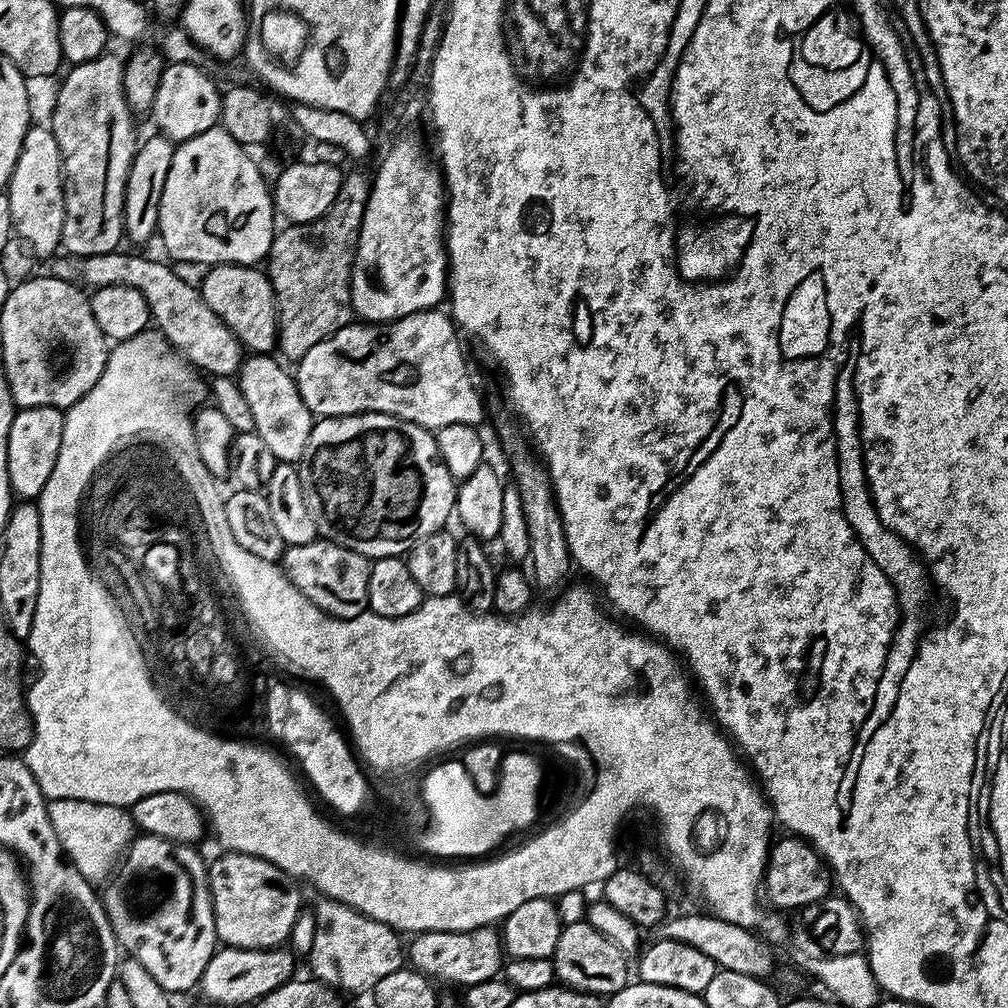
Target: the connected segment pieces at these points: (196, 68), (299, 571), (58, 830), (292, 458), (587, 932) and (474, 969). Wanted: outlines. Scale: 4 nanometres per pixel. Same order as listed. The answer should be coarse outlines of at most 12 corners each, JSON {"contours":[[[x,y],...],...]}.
{"contours":[[[198,64],[161,71],[150,111],[174,142],[220,124],[221,89]],[[323,538],[287,545],[282,571],[321,612],[368,608],[369,557]],[[48,800],[82,878],[107,881],[138,832],[128,808]],[[272,354],[240,365],[256,435],[296,462],[314,417]],[[587,919],[561,927],[556,980],[607,998],[629,957]],[[492,926],[422,932],[411,967],[436,982],[495,980],[506,963]]]}

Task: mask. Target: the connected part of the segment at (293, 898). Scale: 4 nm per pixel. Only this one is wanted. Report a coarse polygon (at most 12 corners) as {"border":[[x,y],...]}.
{"border":[[257,856],[207,865],[216,939],[281,947],[297,881]]}

